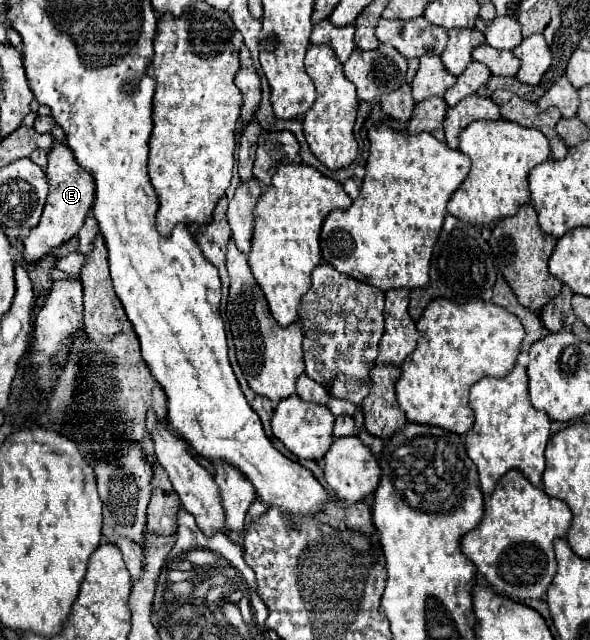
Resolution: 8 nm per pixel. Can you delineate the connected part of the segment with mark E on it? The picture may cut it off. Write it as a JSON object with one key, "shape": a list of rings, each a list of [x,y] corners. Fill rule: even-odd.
{"shape":[[[54,140],[52,150],[48,154],[46,176],[48,176],[48,182],[50,182],[48,202],[44,206],[40,224],[36,228],[32,228],[28,238],[24,240],[24,258],[28,258],[28,262],[36,262],[36,258],[42,258],[44,254],[48,254],[50,248],[60,246],[66,240],[70,240],[72,236],[76,236],[78,230],[82,228],[88,212],[92,210],[92,204],[94,204],[96,188],[94,188],[92,174],[86,172],[76,162],[72,150],[60,140]]]}

